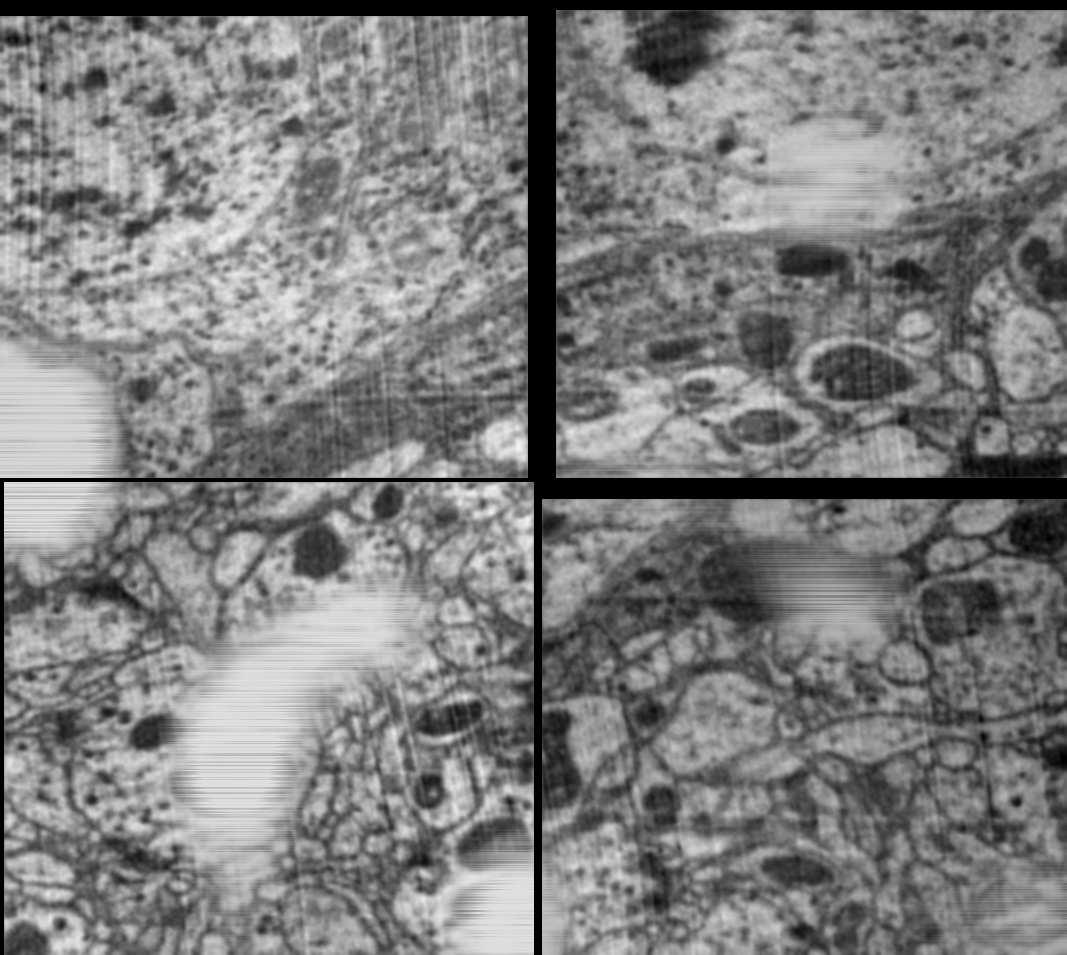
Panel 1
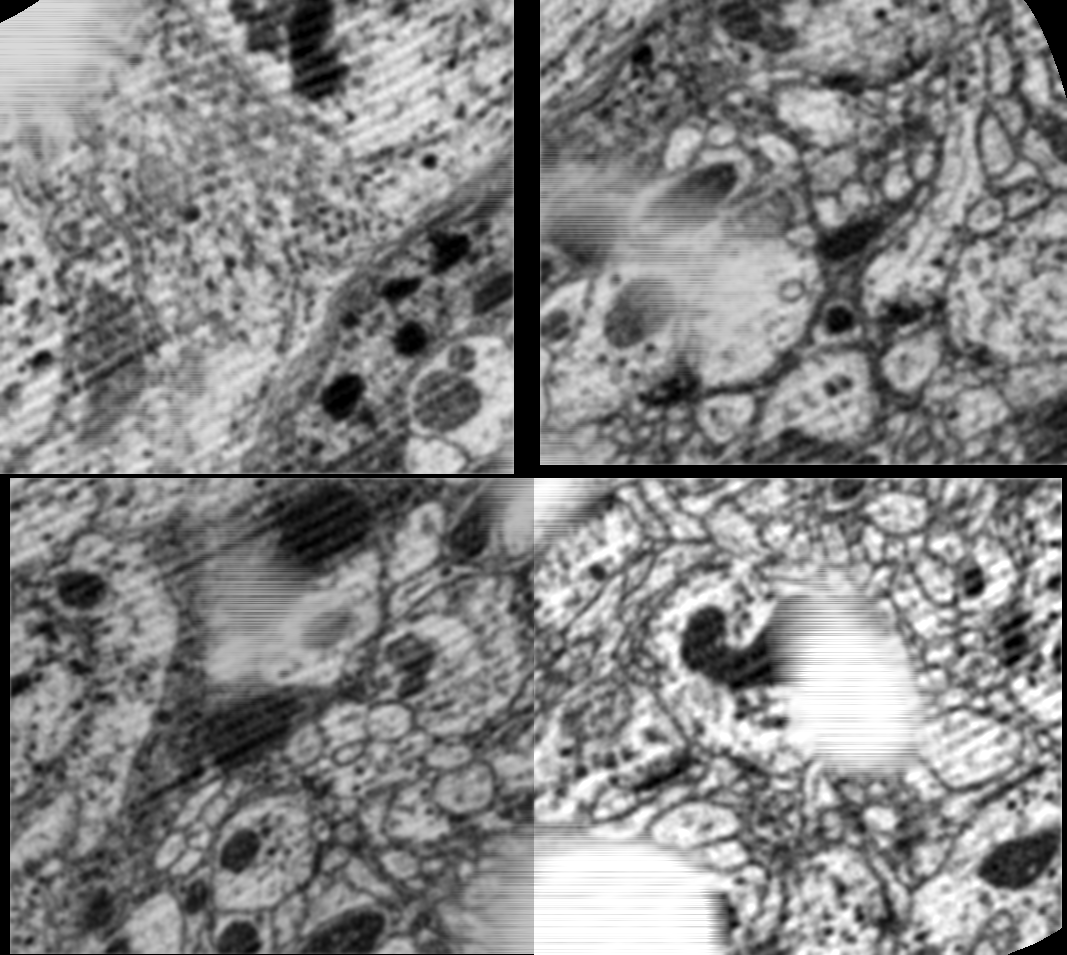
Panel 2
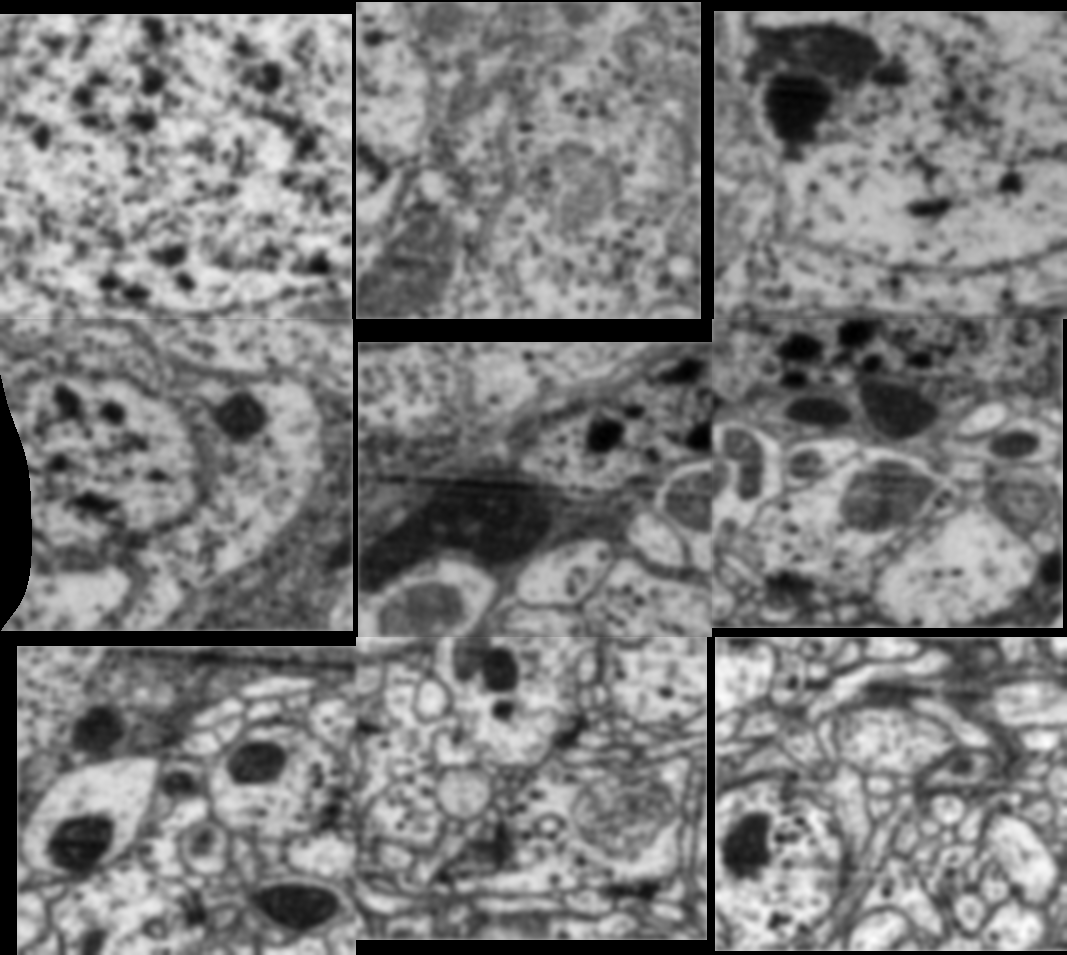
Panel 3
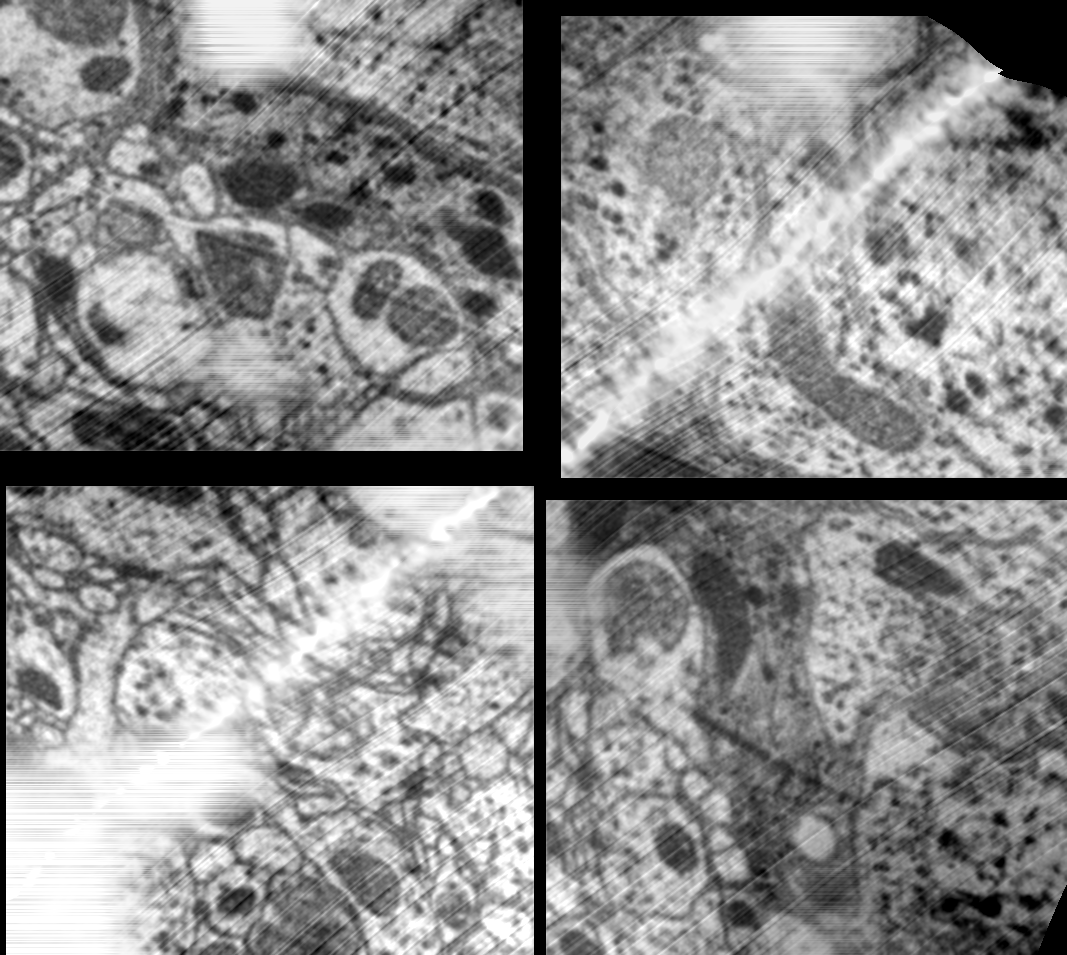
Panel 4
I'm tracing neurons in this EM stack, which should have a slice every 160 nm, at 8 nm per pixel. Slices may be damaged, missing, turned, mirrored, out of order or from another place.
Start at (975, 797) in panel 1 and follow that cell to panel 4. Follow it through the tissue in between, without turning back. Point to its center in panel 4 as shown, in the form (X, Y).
(482, 758)

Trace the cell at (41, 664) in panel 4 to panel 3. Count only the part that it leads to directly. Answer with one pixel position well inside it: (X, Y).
(866, 942)

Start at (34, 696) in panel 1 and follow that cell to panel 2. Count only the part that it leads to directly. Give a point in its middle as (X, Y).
(630, 740)

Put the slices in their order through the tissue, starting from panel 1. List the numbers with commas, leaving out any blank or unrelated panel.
1, 2, 3, 4

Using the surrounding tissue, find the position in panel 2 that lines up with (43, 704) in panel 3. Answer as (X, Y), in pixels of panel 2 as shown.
(39, 912)

